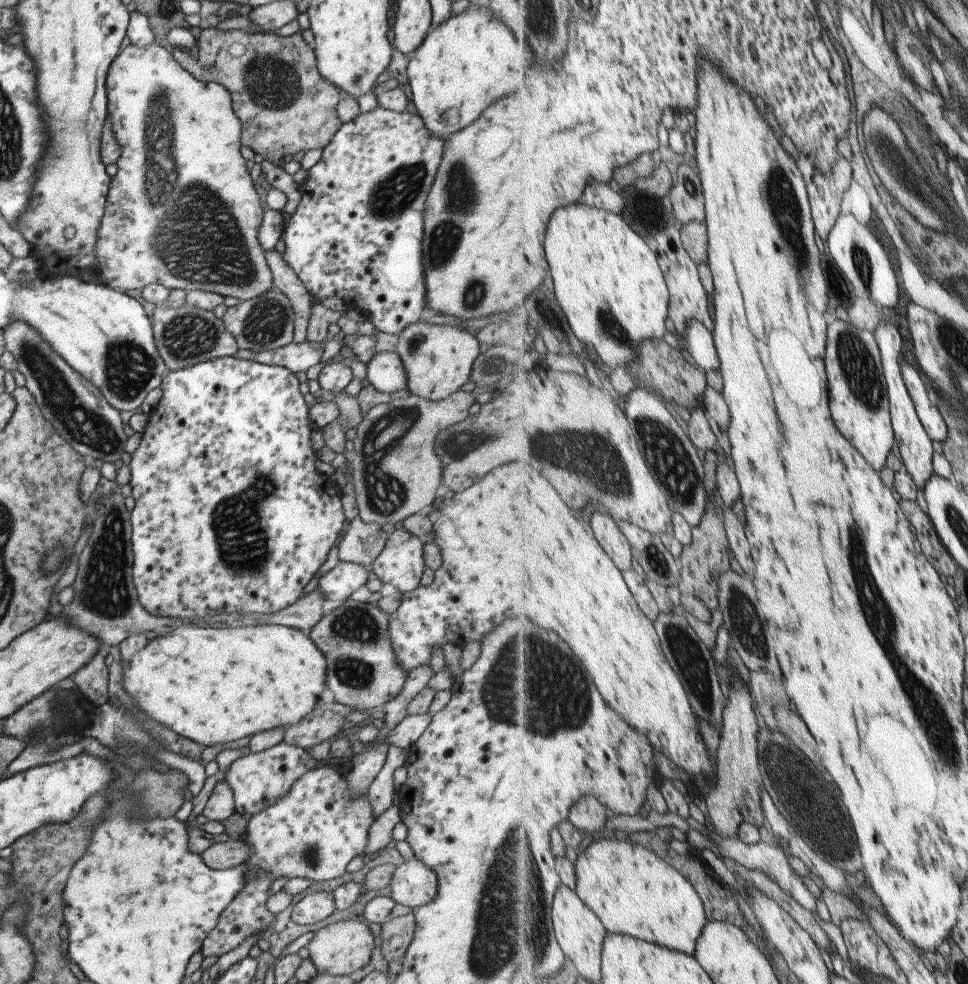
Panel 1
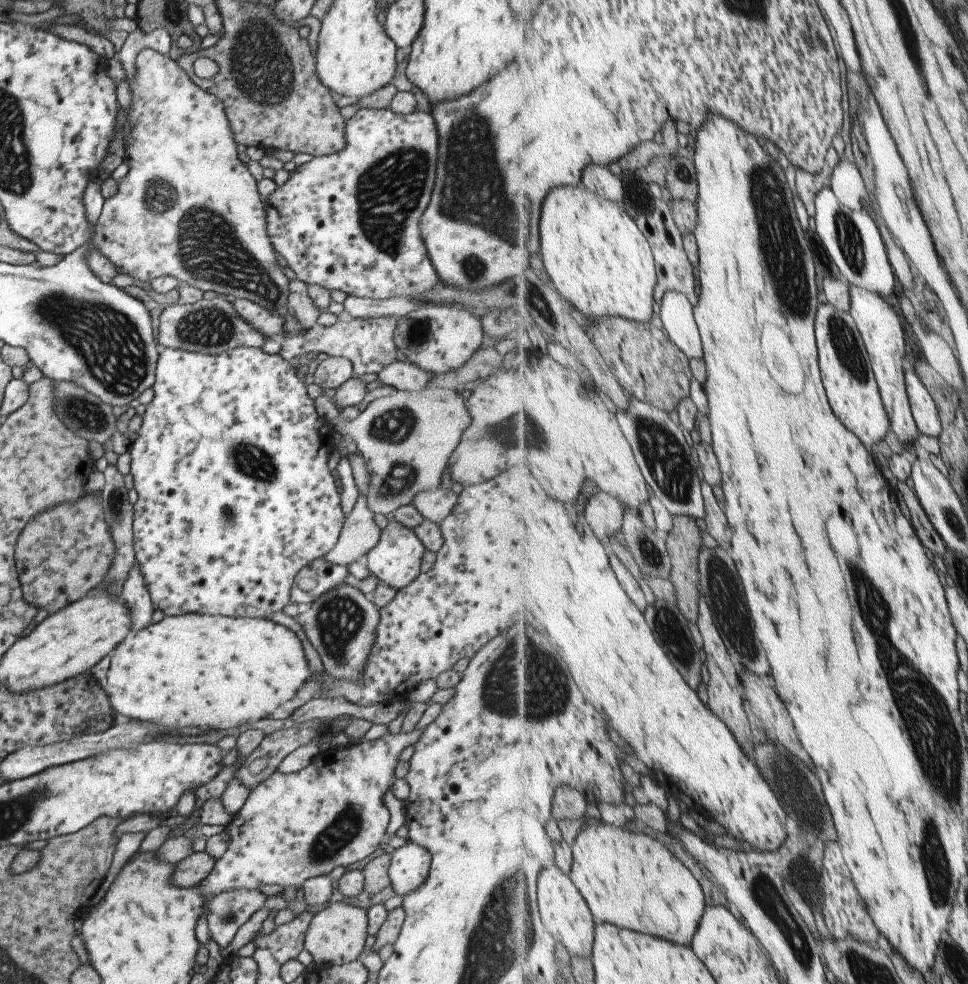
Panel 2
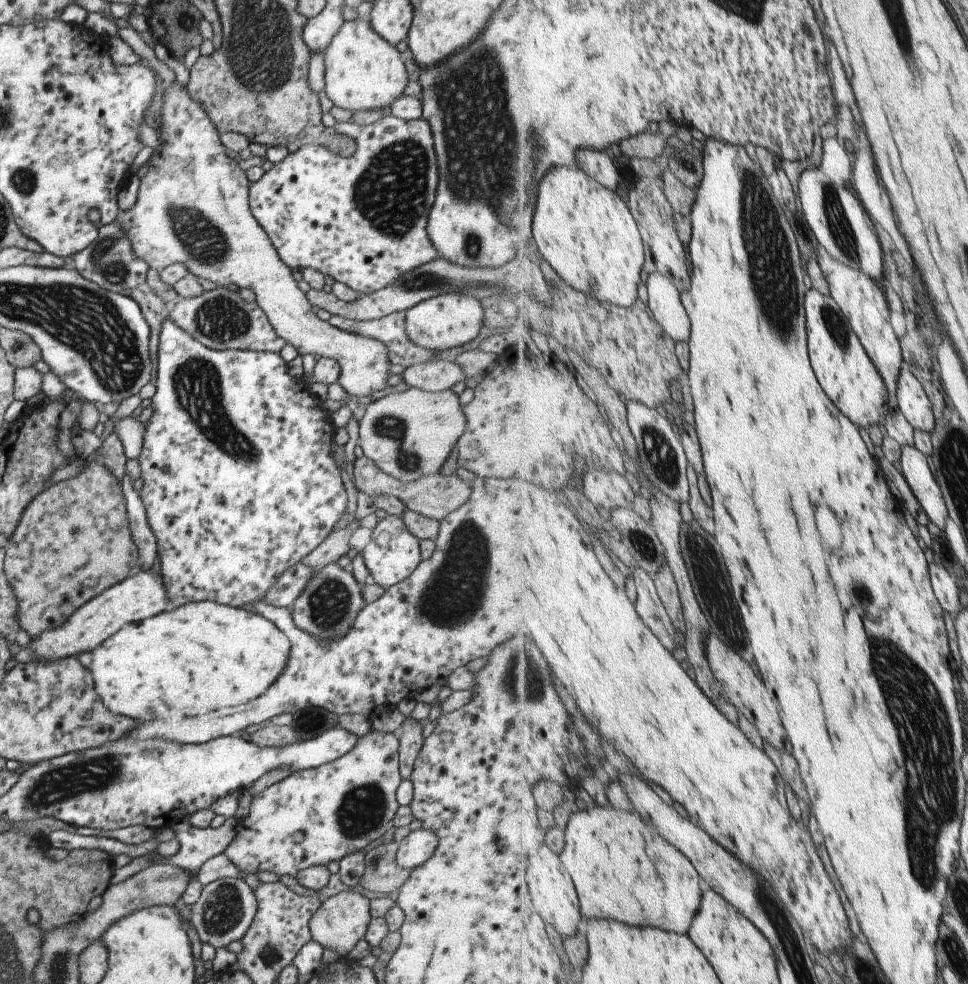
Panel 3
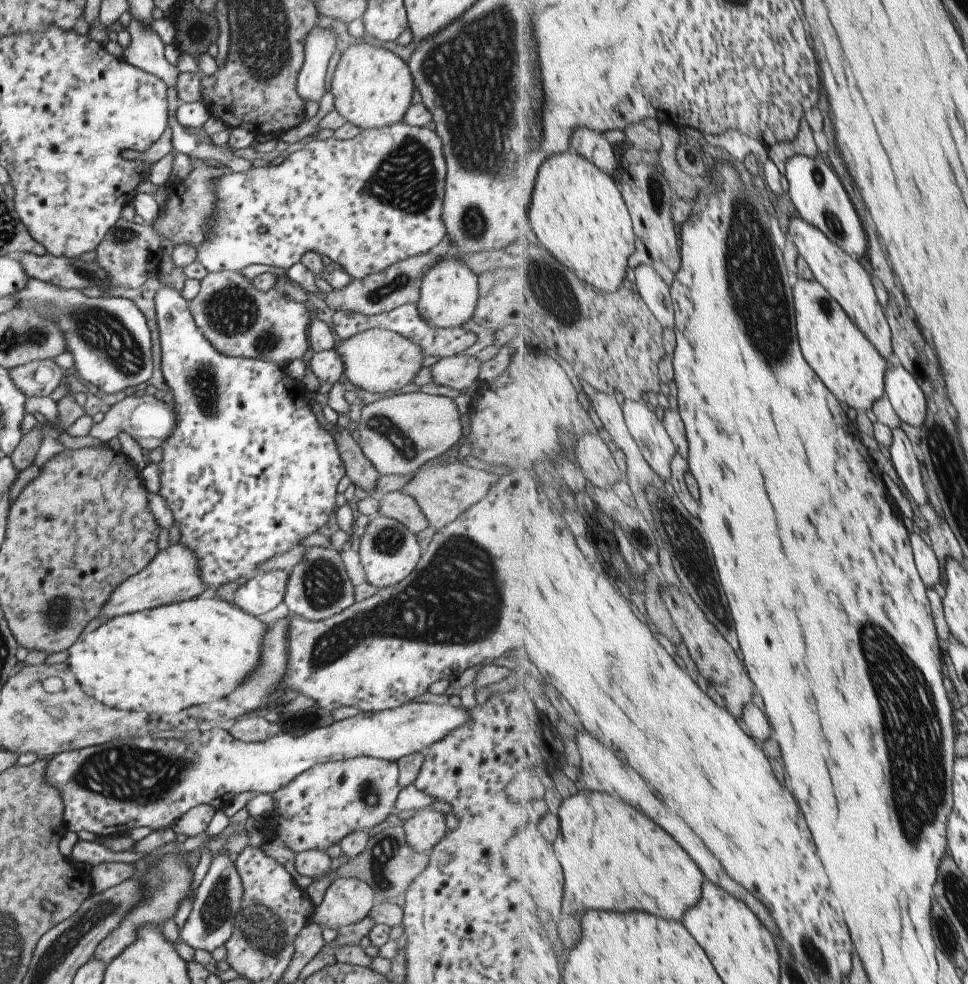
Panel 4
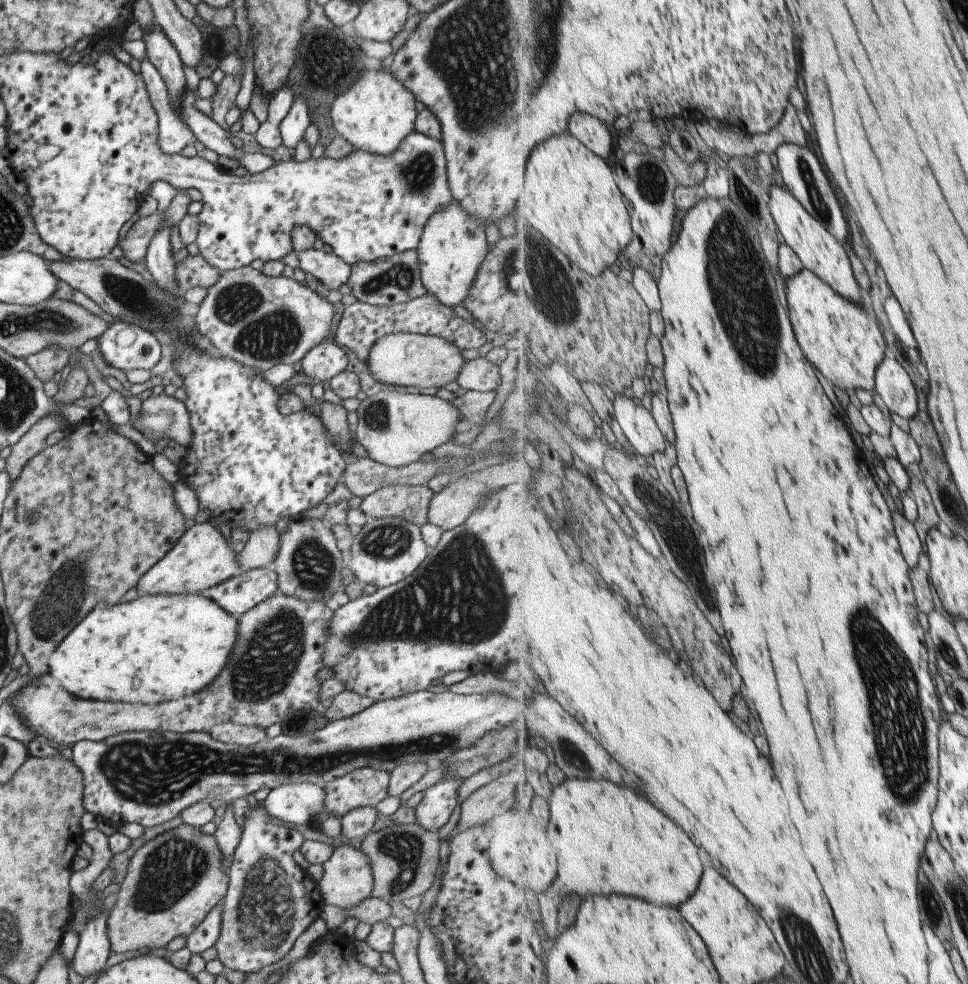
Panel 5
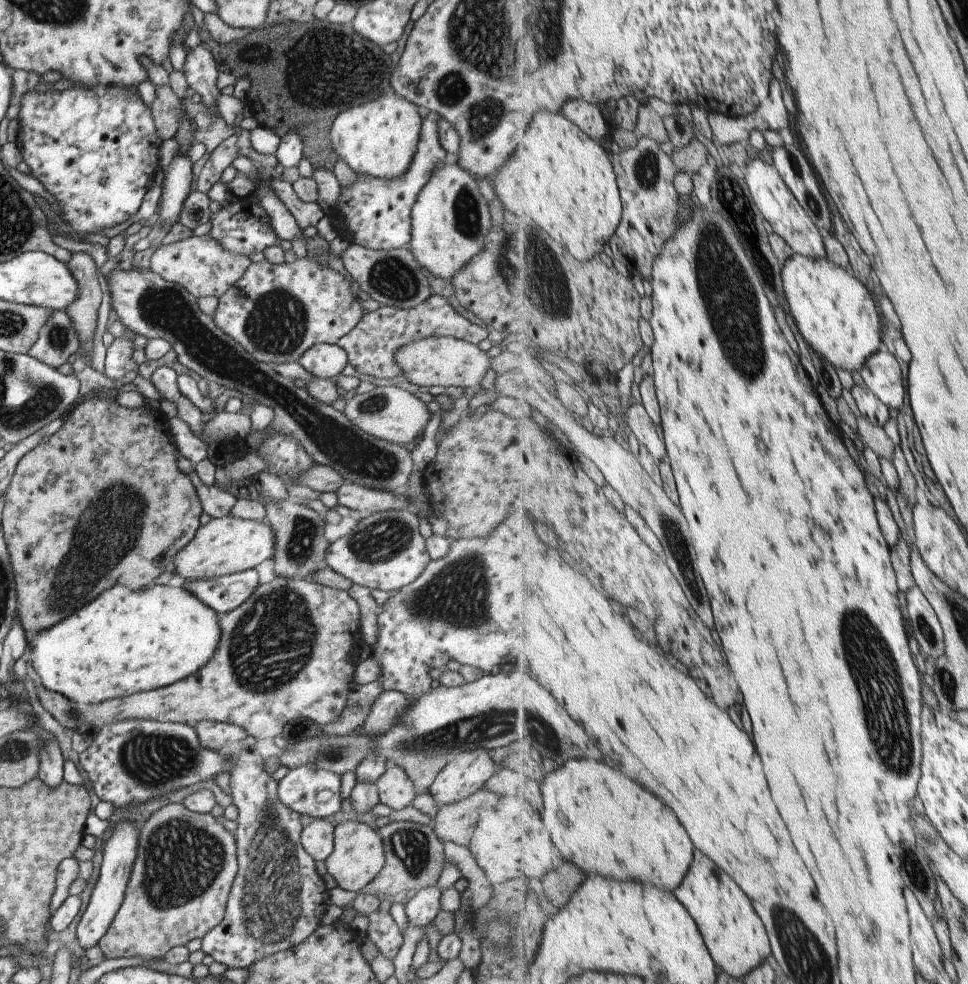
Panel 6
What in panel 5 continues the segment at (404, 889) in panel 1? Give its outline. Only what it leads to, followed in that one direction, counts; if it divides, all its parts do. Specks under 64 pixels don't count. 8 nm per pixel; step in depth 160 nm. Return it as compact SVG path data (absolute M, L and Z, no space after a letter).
M443 779L437 781L431 788L424 790L421 801L414 808L415 823L427 832L436 833L437 830L449 820L449 815L455 806L455 790L457 790L457 786L459 786L462 780L463 779Z

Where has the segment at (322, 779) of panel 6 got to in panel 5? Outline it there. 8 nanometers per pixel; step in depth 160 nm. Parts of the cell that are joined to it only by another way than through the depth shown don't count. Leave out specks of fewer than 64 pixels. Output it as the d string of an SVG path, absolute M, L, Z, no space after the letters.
M284 784L271 789L261 804L273 821L278 818L285 824L301 826L301 824L314 824L322 818L323 799L323 789L316 784Z

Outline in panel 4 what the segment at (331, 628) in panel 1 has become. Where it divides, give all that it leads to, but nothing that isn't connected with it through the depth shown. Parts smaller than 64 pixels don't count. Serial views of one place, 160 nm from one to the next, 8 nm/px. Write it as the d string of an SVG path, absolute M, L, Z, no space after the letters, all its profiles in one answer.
M311 547L289 572L283 600L290 614L308 621L320 621L353 604L354 588L333 548Z

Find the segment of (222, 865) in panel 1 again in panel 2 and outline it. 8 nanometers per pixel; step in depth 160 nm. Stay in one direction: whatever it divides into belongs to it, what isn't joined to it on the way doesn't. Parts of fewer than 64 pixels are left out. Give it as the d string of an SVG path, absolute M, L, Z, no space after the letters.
M207 851L191 853L175 864L170 883L184 889L198 887L200 880L211 872L215 863L216 860Z

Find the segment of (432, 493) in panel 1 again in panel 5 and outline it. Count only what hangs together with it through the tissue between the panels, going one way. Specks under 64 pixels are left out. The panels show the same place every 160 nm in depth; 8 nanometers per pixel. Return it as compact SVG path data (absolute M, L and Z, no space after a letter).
M389 390L389 392L378 391L372 396L360 400L356 414L357 424L354 438L366 450L368 457L386 467L404 467L417 461L425 452L431 452L437 446L450 440L455 434L459 411L449 401L435 395Z

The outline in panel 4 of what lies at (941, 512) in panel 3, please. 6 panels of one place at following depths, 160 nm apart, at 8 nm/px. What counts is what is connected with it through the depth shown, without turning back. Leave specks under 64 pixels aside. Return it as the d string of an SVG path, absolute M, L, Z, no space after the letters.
M901 427L893 430L894 441L890 446L891 460L907 493L912 496L917 505L925 506L925 504L929 504L929 496L927 496L925 482L923 482L923 474L921 474L922 465L915 454L915 448L911 444L912 440Z

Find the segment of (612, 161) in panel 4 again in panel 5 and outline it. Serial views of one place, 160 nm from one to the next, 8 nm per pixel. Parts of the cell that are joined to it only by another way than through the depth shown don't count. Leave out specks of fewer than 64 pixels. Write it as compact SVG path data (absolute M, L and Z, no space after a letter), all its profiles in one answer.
M586 113L575 114L569 124L569 132L604 159L614 152L613 136L609 129L610 126Z

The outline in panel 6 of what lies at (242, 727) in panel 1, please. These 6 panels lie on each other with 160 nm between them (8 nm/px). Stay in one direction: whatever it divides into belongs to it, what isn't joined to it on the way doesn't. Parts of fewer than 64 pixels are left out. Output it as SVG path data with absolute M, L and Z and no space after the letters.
M116 584L70 617L38 633L20 658L27 663L29 673L41 686L74 703L92 705L182 681L213 656L219 639L220 628L215 611L199 602L183 586L153 586L139 592Z

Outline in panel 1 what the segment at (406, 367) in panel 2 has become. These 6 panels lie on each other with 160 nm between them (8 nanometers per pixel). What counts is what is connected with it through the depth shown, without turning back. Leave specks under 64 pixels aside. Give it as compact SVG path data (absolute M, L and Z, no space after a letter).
M379 352L367 362L365 377L377 392L391 395L407 388L407 376L395 352Z

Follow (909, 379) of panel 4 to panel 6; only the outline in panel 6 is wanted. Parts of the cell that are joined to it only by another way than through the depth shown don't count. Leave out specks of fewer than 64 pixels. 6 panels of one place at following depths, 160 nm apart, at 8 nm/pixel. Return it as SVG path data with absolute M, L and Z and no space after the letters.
M876 352L860 370L866 386L889 408L899 410L905 404L907 388L899 360L891 352Z

